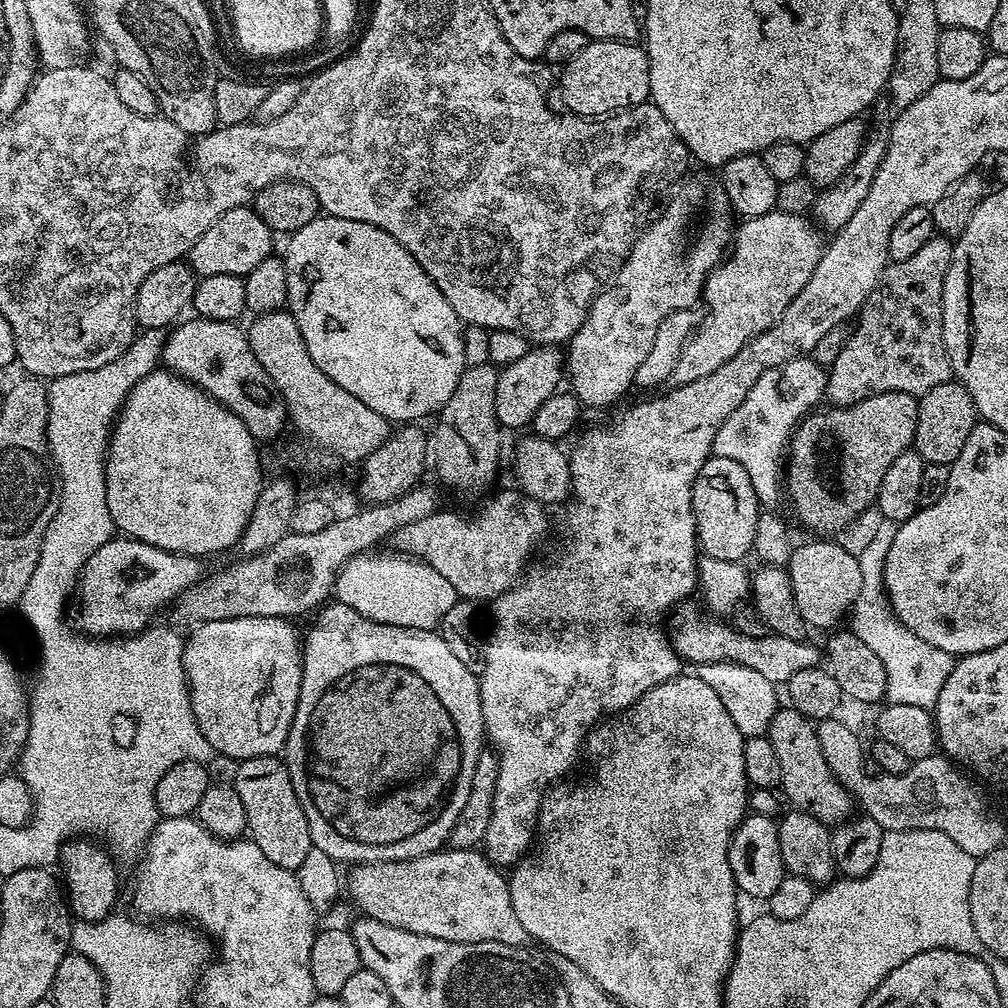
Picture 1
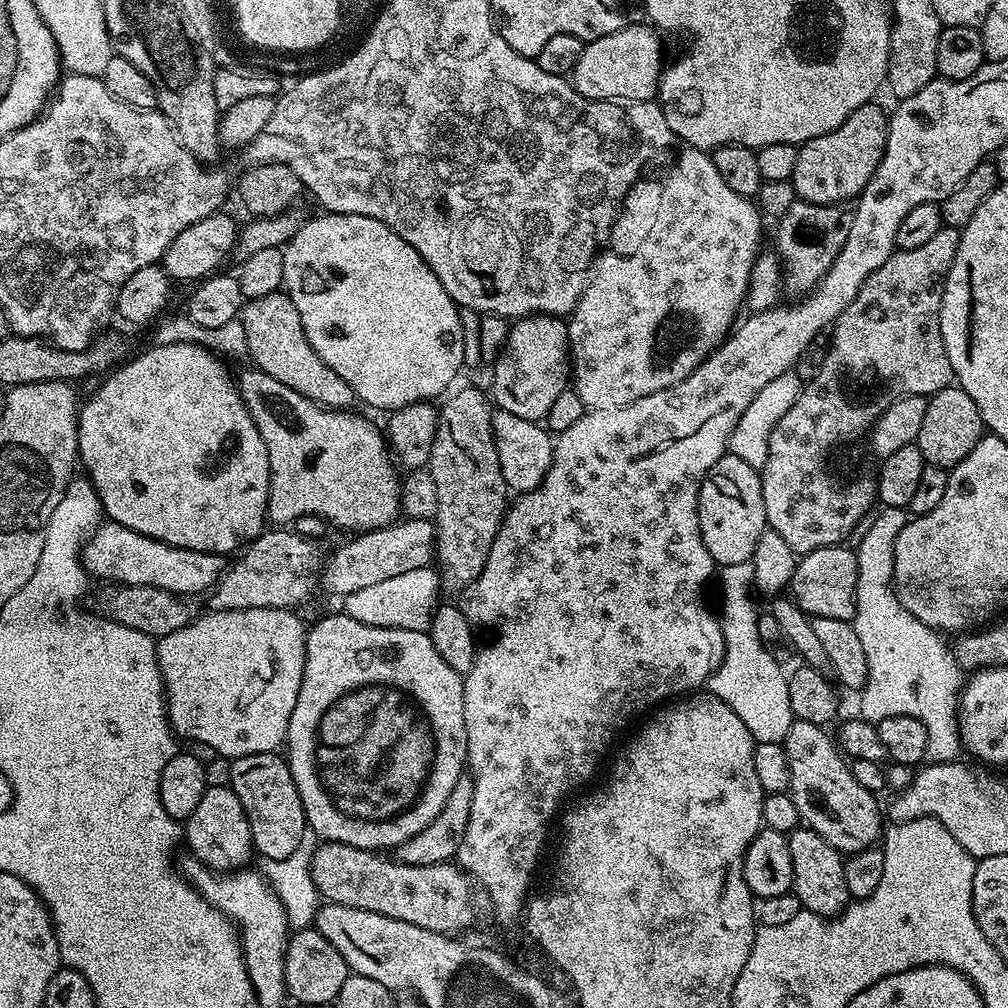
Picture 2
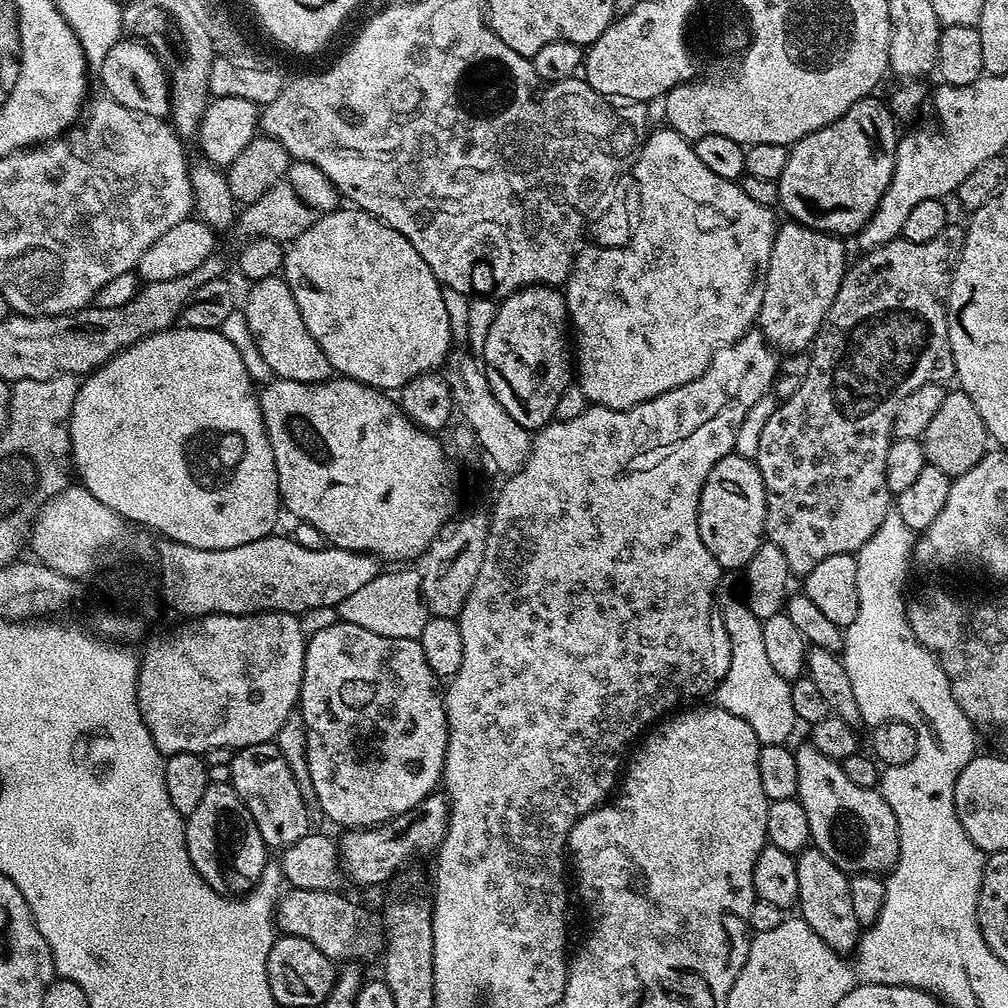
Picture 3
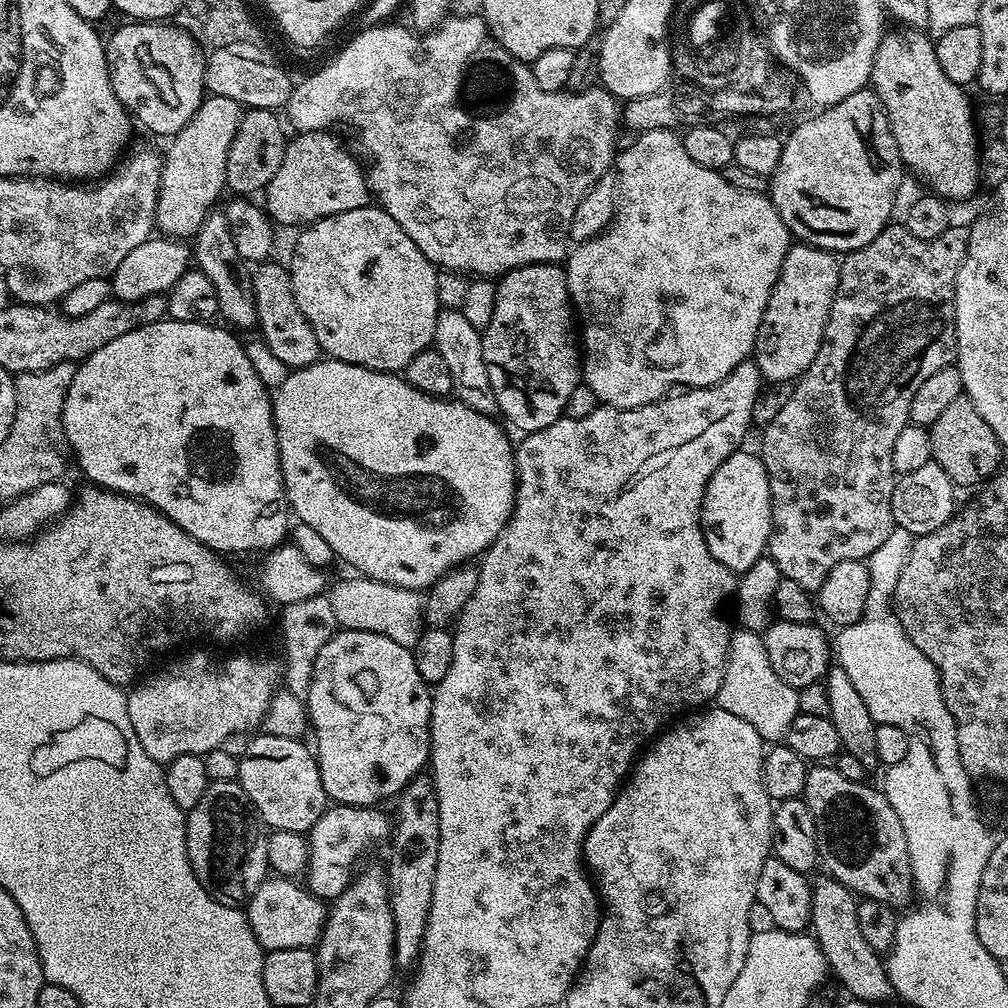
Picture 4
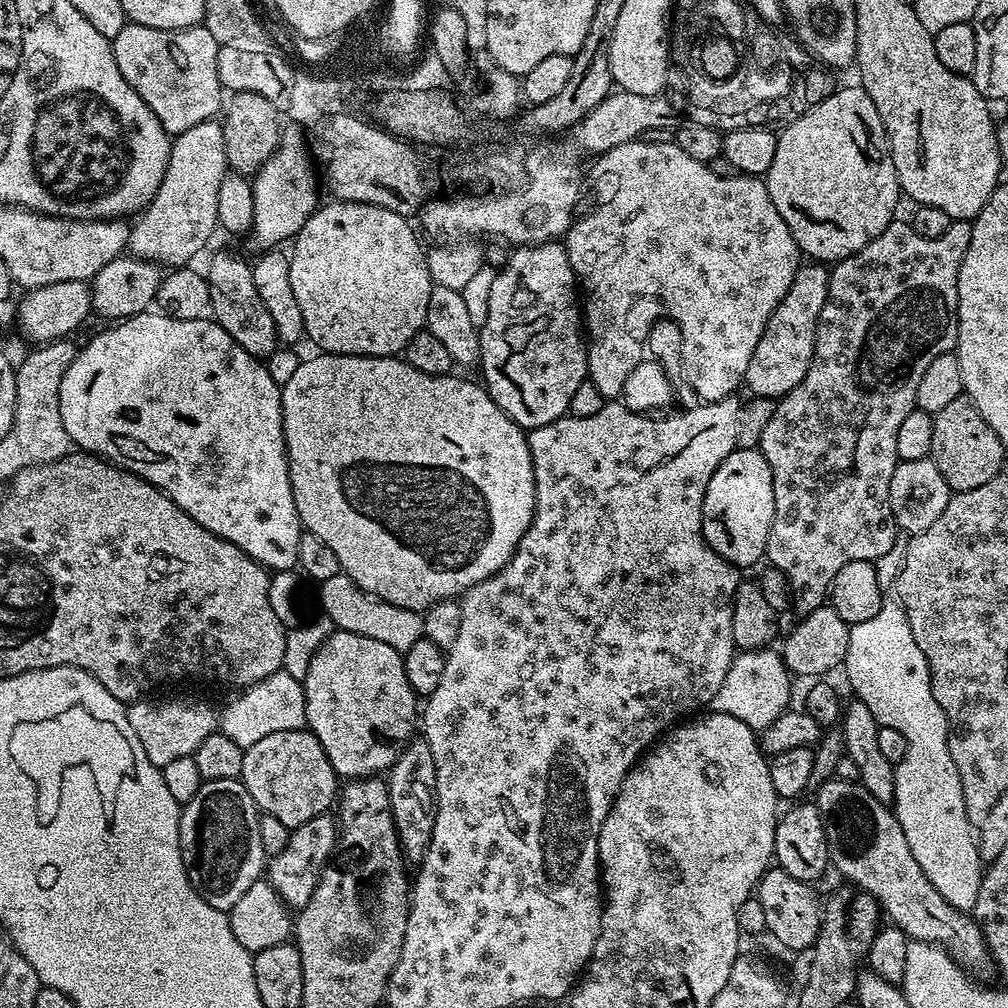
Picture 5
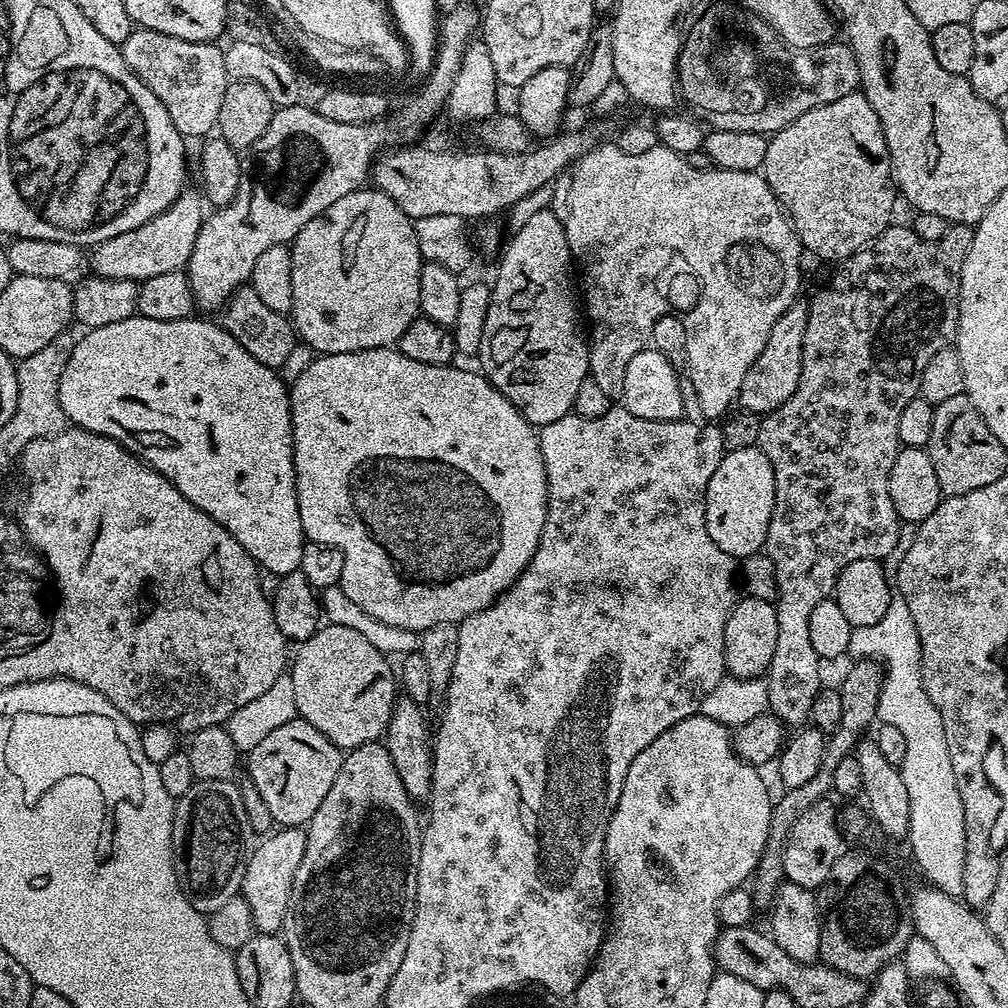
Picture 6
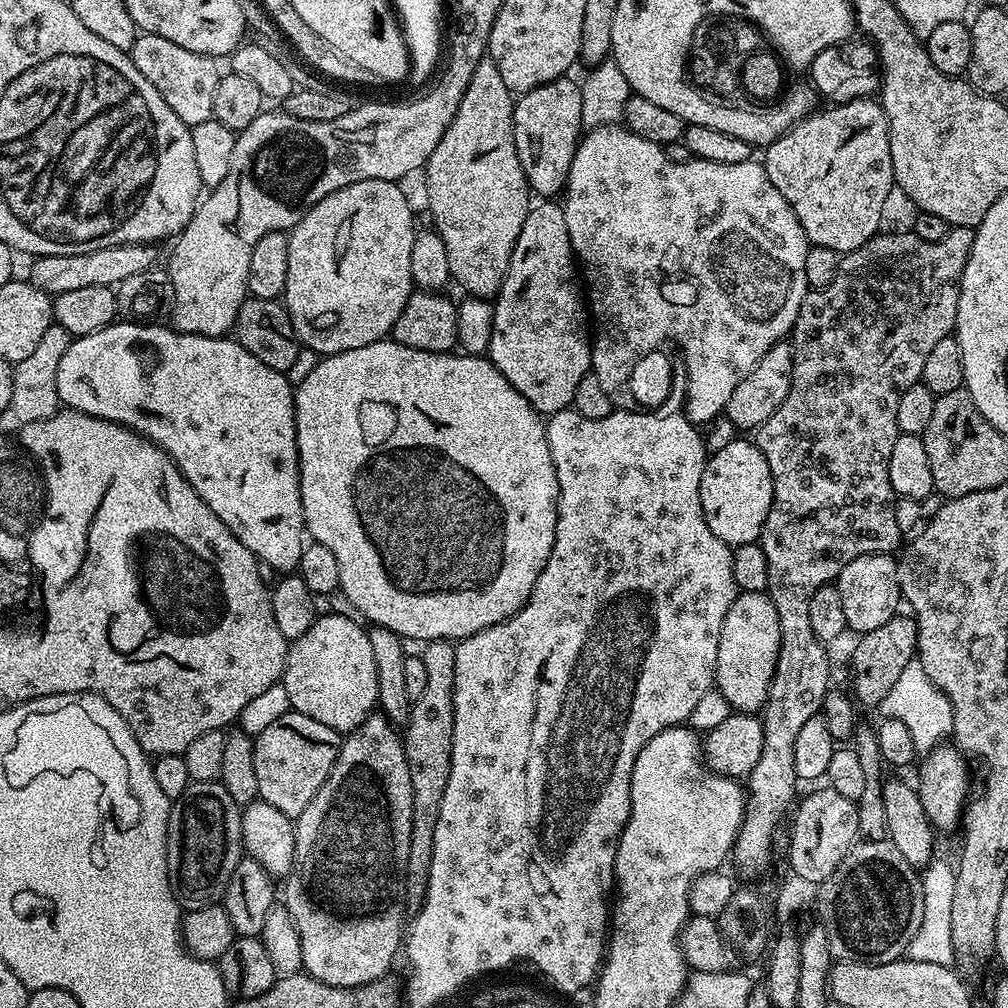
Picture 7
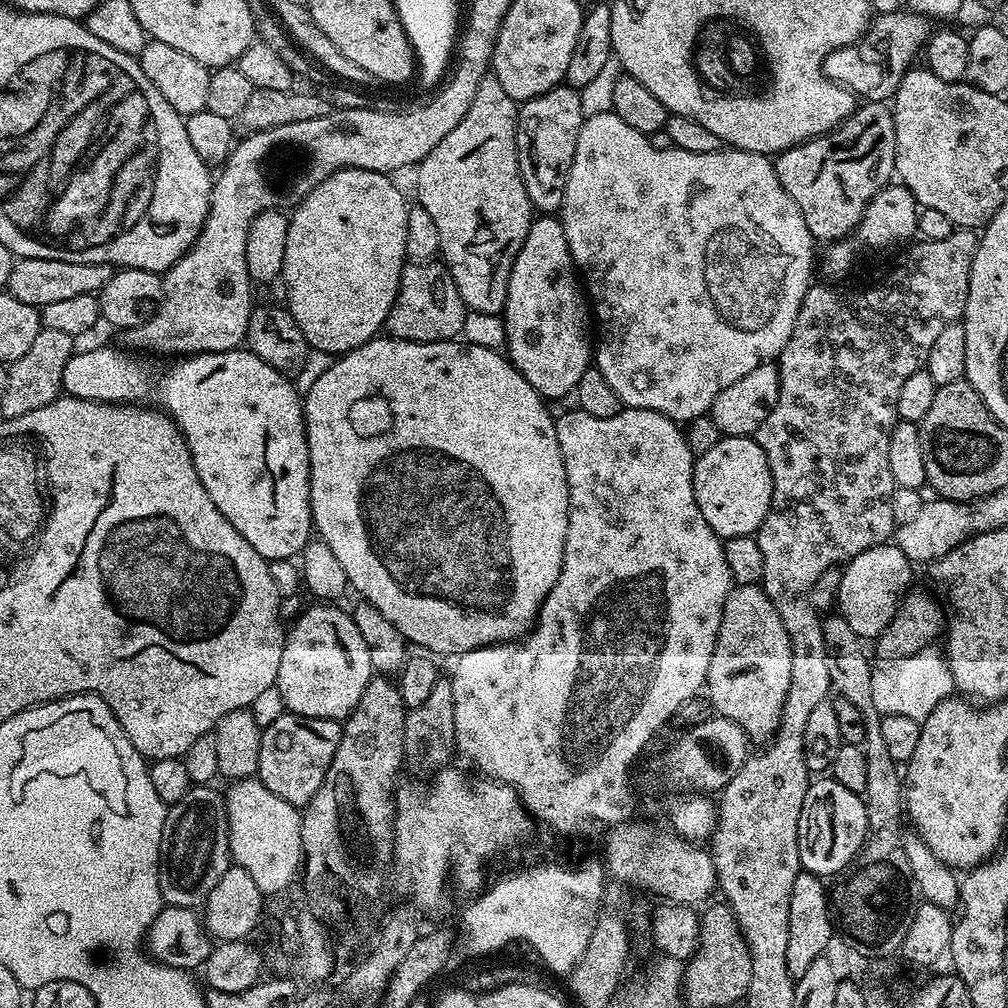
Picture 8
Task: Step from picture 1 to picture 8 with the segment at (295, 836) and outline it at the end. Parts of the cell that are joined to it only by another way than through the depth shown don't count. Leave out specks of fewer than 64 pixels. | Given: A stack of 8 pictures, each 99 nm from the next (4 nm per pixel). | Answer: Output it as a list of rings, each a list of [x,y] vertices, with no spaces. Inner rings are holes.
[[[290,711],[277,718],[272,725],[262,728],[260,737],[262,746],[258,754],[258,779],[266,786],[266,790],[278,794],[278,798],[290,802],[295,808],[303,809],[318,794],[322,782],[328,773],[330,762],[340,745],[340,733],[342,724],[339,720],[327,720],[326,718],[306,718],[296,716]]]

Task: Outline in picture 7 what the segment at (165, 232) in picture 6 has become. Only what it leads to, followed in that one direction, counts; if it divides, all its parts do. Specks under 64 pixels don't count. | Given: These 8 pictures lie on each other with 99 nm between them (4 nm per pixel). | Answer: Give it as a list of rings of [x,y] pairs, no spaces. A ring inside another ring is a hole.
[[[123,244],[108,246],[106,250],[94,250],[90,254],[38,256],[31,261],[32,269],[26,276],[34,286],[53,298],[58,294],[66,294],[66,290],[79,290],[85,286],[112,288],[126,278],[134,278],[134,274],[153,271],[157,267],[156,250],[150,244]]]

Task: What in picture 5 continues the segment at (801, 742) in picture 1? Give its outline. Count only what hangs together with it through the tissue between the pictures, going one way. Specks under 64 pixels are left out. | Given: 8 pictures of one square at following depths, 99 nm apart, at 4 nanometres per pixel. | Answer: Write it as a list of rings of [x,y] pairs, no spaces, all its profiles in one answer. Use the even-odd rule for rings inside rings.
[[[833,778],[823,781],[817,788],[820,789],[816,792],[814,803],[816,809],[820,811],[826,830],[826,846],[831,867],[837,868],[849,880],[845,880],[849,885],[855,886],[873,901],[876,899],[875,903],[879,905],[882,912],[884,907],[884,912],[888,915],[887,919],[901,928],[908,935],[909,941],[937,944],[957,964],[968,970],[984,968],[990,964],[988,943],[984,941],[982,930],[967,911],[950,906],[950,902],[946,902],[946,898],[942,898],[942,894],[934,890],[922,866],[918,866],[918,858],[914,858],[914,850],[910,850],[910,842],[906,842],[906,834],[902,834],[902,826],[898,822],[895,811],[889,805],[878,802],[878,798],[874,798],[874,794],[870,794],[870,790],[863,788],[859,782]]]

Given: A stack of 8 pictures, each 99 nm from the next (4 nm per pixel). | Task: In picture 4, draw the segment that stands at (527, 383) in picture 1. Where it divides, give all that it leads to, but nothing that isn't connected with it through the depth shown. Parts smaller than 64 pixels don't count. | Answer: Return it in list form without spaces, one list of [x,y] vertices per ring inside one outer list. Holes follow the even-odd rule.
[[[531,264],[516,268],[512,272],[505,272],[503,276],[499,277],[496,285],[494,318],[490,318],[490,326],[486,326],[482,330],[482,358],[486,362],[486,374],[490,378],[490,386],[494,390],[499,415],[504,415],[514,427],[521,428],[521,433],[527,434],[542,430],[564,415],[564,407],[566,401],[570,399],[570,393],[582,383],[582,352],[578,347],[577,333],[574,331],[574,309],[568,294],[568,273],[560,264]]]

